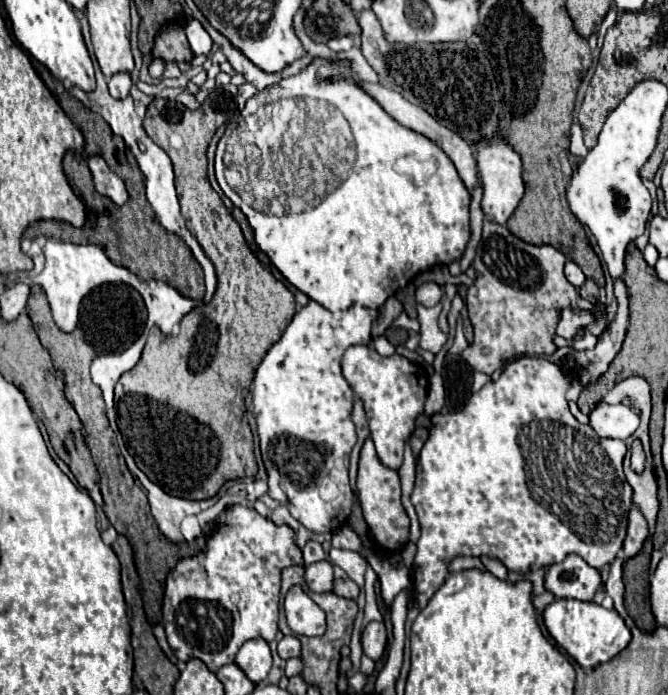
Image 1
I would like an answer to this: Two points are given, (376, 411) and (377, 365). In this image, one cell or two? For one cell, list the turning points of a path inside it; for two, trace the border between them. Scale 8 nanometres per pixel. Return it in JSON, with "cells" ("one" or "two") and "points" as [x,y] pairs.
{"cells":"one","points":[[379,408]]}

